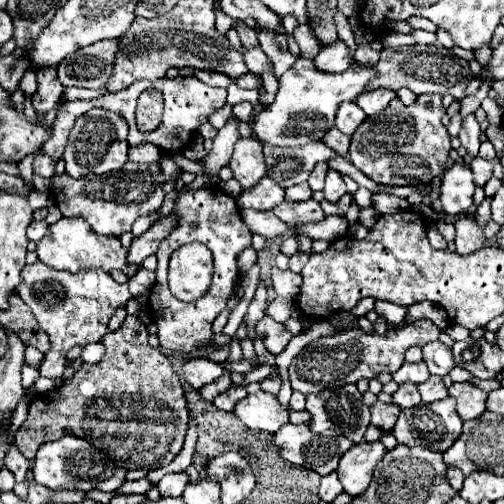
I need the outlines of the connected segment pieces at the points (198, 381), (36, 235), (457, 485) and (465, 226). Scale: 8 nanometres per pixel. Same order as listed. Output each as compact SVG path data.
M195 358L195 360L187 360L183 364L183 376L195 390L199 390L205 384L215 382L221 374L223 374L223 366L207 360L207 358Z
M35 220L35 222L31 222L29 228L27 228L27 238L33 240L33 242L39 242L39 240L45 236L47 226L49 226L49 224L47 224L45 220Z
M449 468L447 470L447 474L445 474L445 478L447 478L447 482L451 484L451 488L455 490L455 492L459 492L461 490L461 486L463 486L463 472L459 472L457 468Z
M460 217L454 223L456 229L455 246L459 254L471 254L483 248L486 241L484 227L475 226L475 220Z

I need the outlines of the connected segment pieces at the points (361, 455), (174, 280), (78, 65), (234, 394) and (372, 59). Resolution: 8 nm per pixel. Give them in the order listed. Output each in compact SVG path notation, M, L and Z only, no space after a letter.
M361 442L351 446L339 460L339 480L343 490L351 496L359 496L371 482L375 466L385 456L385 446L381 442Z
M201 242L185 244L171 254L169 288L177 300L193 302L201 298L213 278L213 254Z
M99 40L97 44L79 48L73 56L61 60L57 68L61 84L91 90L103 88L111 76L117 52L119 40Z
M231 386L227 392L219 394L219 396L213 400L213 404L215 404L215 408L219 408L219 410L233 412L233 410L235 410L235 404L237 404L241 398L245 398L245 396L247 396L247 390L245 390L243 386Z
M365 44L365 46L357 46L355 60L361 64L375 64L379 60L379 54L375 50L371 50L369 44Z

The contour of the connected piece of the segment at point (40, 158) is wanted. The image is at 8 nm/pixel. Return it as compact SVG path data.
M39 152L35 154L35 162L33 162L33 172L43 176L43 178L51 178L53 172L55 172L55 160L49 158L47 154Z

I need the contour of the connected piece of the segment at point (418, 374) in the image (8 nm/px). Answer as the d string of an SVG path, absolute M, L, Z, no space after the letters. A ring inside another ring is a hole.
M403 362L401 368L393 374L393 380L397 384L403 384L403 382L413 382L413 384L421 384L429 378L429 370L425 366L425 362L417 362L417 364L411 364L411 362Z

